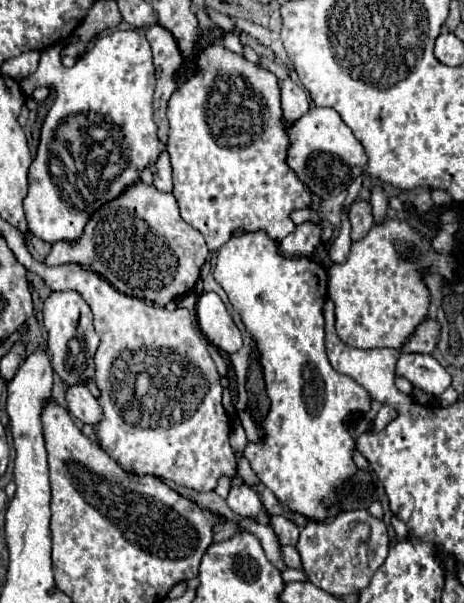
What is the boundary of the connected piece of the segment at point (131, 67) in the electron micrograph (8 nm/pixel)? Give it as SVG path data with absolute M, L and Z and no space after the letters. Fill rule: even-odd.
M115 31L115 33L109 33L109 35L101 35L95 43L95 47L83 55L81 59L77 59L77 63L73 67L63 67L61 63L61 53L59 53L61 45L53 45L49 49L45 49L41 53L41 61L39 61L39 67L35 73L23 77L19 81L21 89L25 93L31 93L33 89L37 89L41 83L43 85L49 85L55 89L57 97L55 97L55 103L53 107L49 109L47 117L45 117L45 123L41 127L41 141L39 141L39 149L37 149L37 157L35 161L31 163L29 167L29 195L25 197L25 215L27 215L27 223L29 223L29 231L43 239L43 241L49 241L49 243L55 243L55 241L61 241L61 239L77 239L77 235L81 235L83 227L85 227L85 219L89 219L89 215L93 211L97 211L97 207L101 207L101 203L107 203L109 199L115 199L117 195L121 195L121 191L129 185L129 183L135 183L141 175L141 171L149 165L149 163L155 163L159 153L161 153L161 141L157 139L157 125L153 123L153 89L155 89L155 71L153 71L153 57L151 57L151 47L149 43L145 41L145 35L141 31Z

